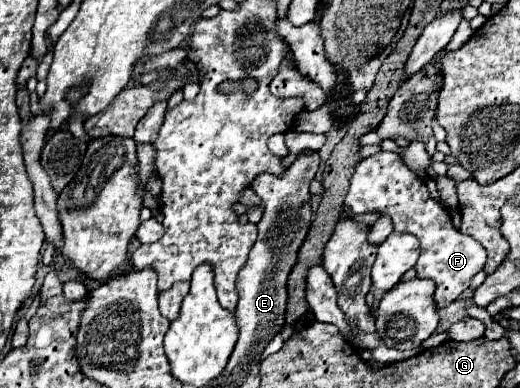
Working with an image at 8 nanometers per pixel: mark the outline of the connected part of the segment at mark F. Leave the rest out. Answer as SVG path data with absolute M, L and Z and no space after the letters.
M379 151L377 155L365 157L357 165L349 193L345 195L345 209L355 215L379 211L381 215L389 215L393 219L395 231L405 231L419 237L421 255L415 265L417 277L427 277L437 283L437 307L447 307L453 303L485 265L487 253L483 247L453 227L449 211L439 201L431 199L425 181L415 175L397 153Z

